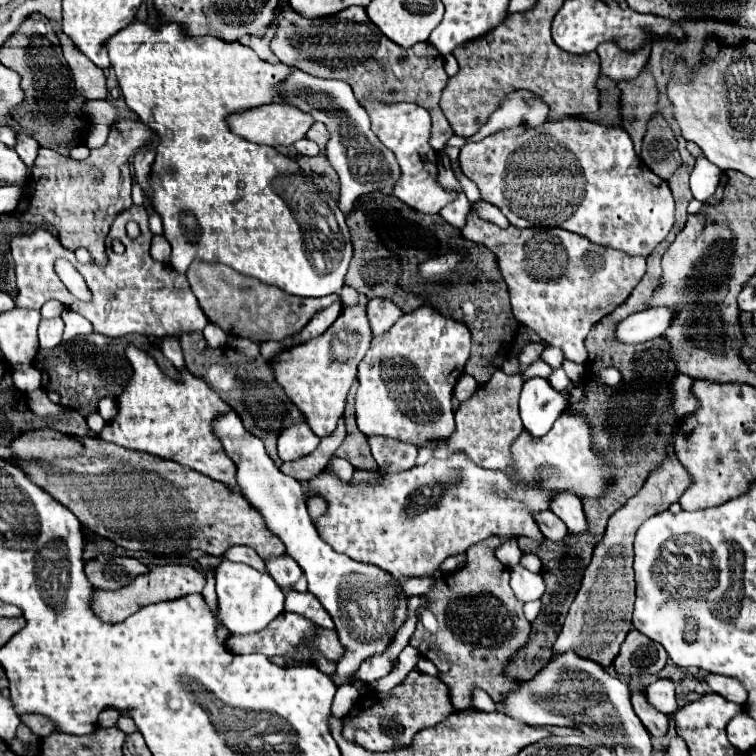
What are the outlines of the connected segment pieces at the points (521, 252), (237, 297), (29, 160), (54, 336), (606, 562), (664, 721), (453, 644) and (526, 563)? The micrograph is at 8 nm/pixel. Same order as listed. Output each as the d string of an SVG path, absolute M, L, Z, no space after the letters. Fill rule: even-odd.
M476 213L466 215L466 225L460 229L460 233L474 241L482 243L486 249L490 249L496 259L498 267L502 271L502 277L508 285L512 313L520 321L520 325L526 325L532 333L536 333L544 343L552 347L560 347L566 355L566 359L574 363L586 363L588 353L584 347L584 339L588 331L608 313L612 313L618 305L624 303L624 299L632 293L632 289L638 285L646 271L646 259L636 255L626 255L618 249L606 249L592 241L588 241L582 235L570 233L566 229L518 229L508 227L500 229L498 225L492 225L490 221L480 219Z
M194 261L186 271L188 283L192 293L196 295L200 307L204 309L206 317L228 331L232 337L246 337L254 341L284 341L292 333L300 333L304 325L324 307L334 303L338 295L326 295L318 299L304 299L288 295L272 285L266 285L258 279L246 277L230 269L222 263L204 263ZM294 319L294 323L292 323Z
M18 130L16 141L18 141L18 143L16 143L16 153L20 155L20 159L24 161L24 165L26 165L26 169L28 169L26 177L30 177L30 169L32 169L34 159L36 159L38 143L36 143L32 137L26 137L20 130Z
M60 317L42 319L40 327L38 327L40 347L42 349L54 349L62 341L62 331L64 331L64 321Z
M670 451L664 463L648 477L644 487L632 499L628 499L624 507L612 513L612 517L608 519L604 537L596 543L592 561L586 567L580 591L576 593L570 605L570 611L566 615L566 621L562 625L562 631L552 647L554 657L566 651L574 651L578 657L588 657L590 661L596 661L604 669L612 665L612 661L616 659L616 653L620 651L622 641L632 629L632 607L636 597L634 569L632 569L634 535L646 519L650 519L660 511L666 511L672 503L676 503L680 495L686 491L688 483L690 483L690 477L686 469Z
M632 687L632 705L634 705L634 711L636 715L640 717L640 721L644 723L644 727L650 731L652 737L662 737L668 727L670 727L670 721L664 713L658 713L644 697L644 691Z
M488 537L488 541L480 541L476 545L472 545L466 551L466 567L460 569L458 573L452 575L442 575L436 579L436 585L432 587L430 593L426 593L424 597L428 599L428 607L434 613L434 617L440 623L440 629L436 635L430 635L424 627L416 627L410 645L414 649L420 651L422 657L430 659L440 673L440 679L450 687L450 697L452 697L452 705L462 711L472 707L472 691L474 689L482 689L486 691L494 703L500 703L504 699L504 693L508 693L508 689L516 689L516 679L504 677L504 665L508 665L508 661L512 661L512 657L516 657L516 653L528 643L528 633L532 631L530 621L524 617L522 613L522 601L518 601L508 585L510 573L508 567L502 565L496 557L494 557L494 549L506 541L504 537Z
M523 554L520 564L533 573L540 573L542 570L542 563L535 554Z

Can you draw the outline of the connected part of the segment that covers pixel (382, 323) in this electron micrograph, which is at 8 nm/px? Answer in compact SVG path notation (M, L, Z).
M384 299L368 301L368 319L374 335L388 331L400 315L402 315L402 309L392 301L384 301Z

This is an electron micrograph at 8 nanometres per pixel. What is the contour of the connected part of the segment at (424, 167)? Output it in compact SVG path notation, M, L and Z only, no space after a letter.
M364 101L364 109L368 111L371 129L383 145L396 155L402 175L396 185L394 195L406 205L422 211L422 213L438 213L446 203L450 203L456 193L442 189L436 181L436 163L438 153L428 145L430 139L430 113L416 103L392 103L384 105L380 101Z

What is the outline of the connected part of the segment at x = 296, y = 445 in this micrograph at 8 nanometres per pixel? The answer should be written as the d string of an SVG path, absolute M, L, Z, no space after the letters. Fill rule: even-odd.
M306 423L292 425L278 437L278 459L282 463L296 461L300 457L306 457L318 447L320 439L312 433L312 429Z

